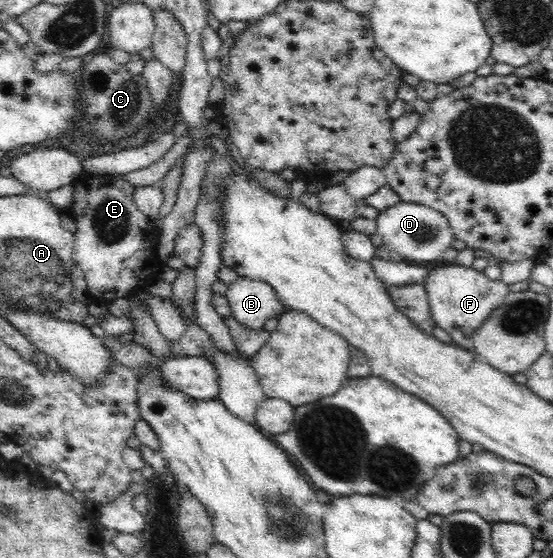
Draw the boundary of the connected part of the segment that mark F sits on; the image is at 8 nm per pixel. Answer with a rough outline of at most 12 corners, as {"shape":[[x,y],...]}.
{"shape":[[450,264],[425,280],[436,327],[457,347],[504,304],[508,285]]}

